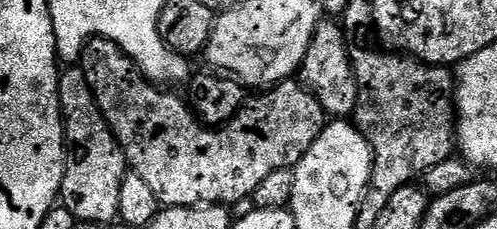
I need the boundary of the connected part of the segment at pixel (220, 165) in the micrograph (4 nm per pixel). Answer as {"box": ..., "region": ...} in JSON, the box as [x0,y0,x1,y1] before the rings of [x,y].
{"box":[78,36,326,208],"region":[[[97,36],[84,46],[78,67],[86,74],[86,82],[102,110],[110,130],[124,148],[128,167],[137,172],[150,185],[150,190],[166,208],[174,206],[198,206],[199,204],[223,204],[233,206],[239,200],[247,201],[274,170],[292,168],[314,146],[318,134],[322,134],[326,113],[318,98],[304,87],[299,79],[280,81],[271,90],[245,99],[244,107],[233,120],[216,127],[202,126],[193,114],[189,101],[175,96],[175,91],[161,90],[144,77],[139,66],[121,50],[115,42]]]}

